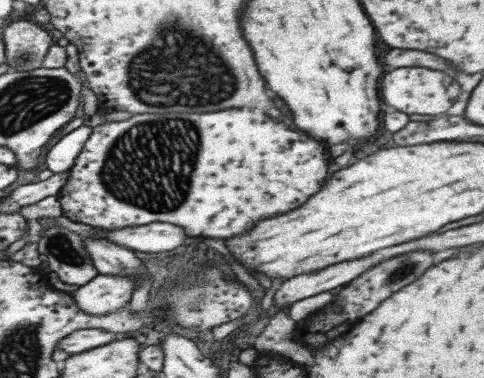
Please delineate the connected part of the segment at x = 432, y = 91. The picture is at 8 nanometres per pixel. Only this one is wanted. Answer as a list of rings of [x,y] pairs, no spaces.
[[[427,68],[391,70],[381,78],[379,90],[381,90],[381,100],[393,106],[395,110],[405,112],[405,114],[427,114],[427,116],[447,112],[447,108],[459,98],[459,92],[461,92],[459,84],[451,76],[443,72],[433,72]]]

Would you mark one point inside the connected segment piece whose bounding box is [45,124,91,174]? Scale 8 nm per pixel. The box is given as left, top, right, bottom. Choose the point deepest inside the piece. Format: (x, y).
(62, 154)

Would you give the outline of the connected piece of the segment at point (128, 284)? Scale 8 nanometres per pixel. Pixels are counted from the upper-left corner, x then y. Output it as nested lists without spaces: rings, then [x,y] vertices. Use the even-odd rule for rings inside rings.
[[[95,276],[89,284],[71,292],[73,302],[87,316],[107,316],[119,308],[125,308],[131,302],[135,282],[129,278],[111,278],[111,276]]]

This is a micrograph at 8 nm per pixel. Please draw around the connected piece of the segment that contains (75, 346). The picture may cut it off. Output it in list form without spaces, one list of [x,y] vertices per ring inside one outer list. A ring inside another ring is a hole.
[[[87,328],[87,330],[77,330],[71,332],[69,336],[65,336],[57,348],[65,350],[67,354],[79,354],[79,352],[87,352],[91,348],[101,348],[105,344],[111,344],[117,340],[117,332],[109,332],[103,328]]]

